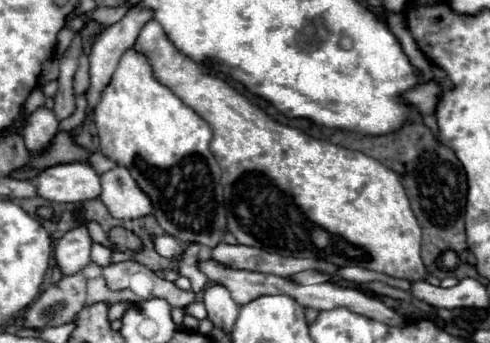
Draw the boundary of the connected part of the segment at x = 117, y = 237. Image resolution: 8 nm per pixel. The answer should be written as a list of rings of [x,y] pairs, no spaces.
[[[112,227],[108,233],[110,241],[118,247],[118,249],[130,249],[130,251],[140,251],[142,249],[142,241],[138,235],[134,235],[132,231],[124,229],[124,227]]]

